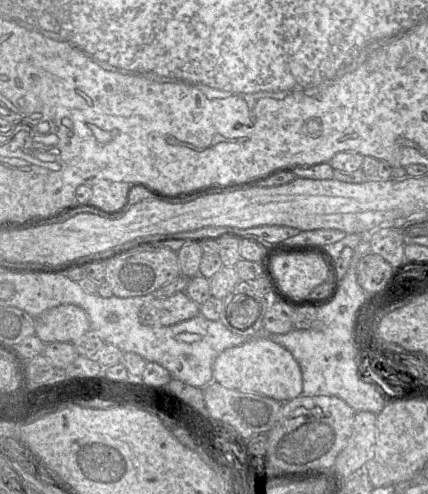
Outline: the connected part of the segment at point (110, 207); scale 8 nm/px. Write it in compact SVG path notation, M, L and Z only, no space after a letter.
M101 180L91 186L92 195L88 203L103 211L119 212L128 205L132 185L126 182Z

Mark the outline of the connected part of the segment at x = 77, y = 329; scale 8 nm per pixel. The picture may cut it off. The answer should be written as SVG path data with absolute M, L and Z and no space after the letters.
M64 304L36 318L35 335L45 344L74 343L90 330L90 320L79 306Z

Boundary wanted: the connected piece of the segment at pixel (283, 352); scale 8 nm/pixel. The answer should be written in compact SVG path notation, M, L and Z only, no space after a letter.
M268 335L253 337L220 353L213 364L213 381L228 389L269 397L278 402L290 401L303 391L299 364L287 349L273 342Z

